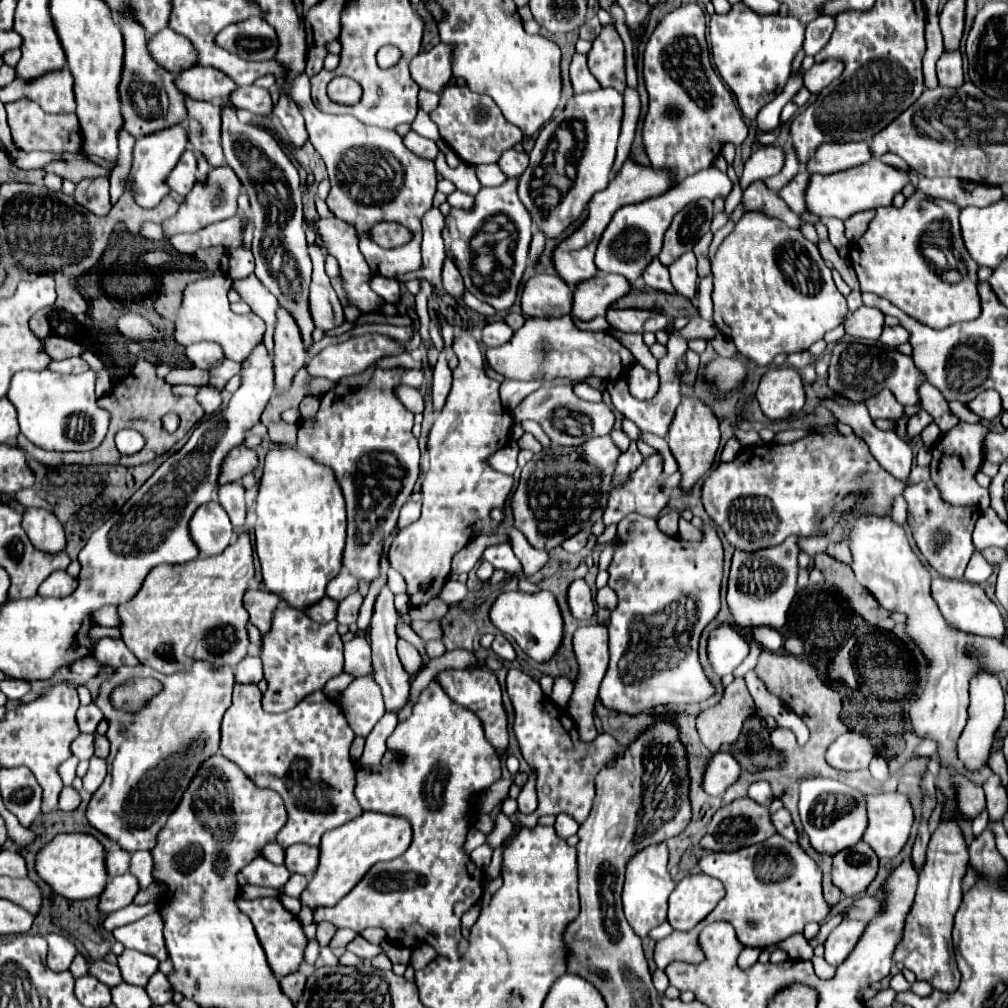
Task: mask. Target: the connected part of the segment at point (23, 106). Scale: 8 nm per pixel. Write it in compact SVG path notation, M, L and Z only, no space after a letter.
M27 98L5 104L5 110L7 110L7 122L9 122L9 128L11 128L13 144L17 146L17 150L23 150L23 152L53 152L53 154L81 152L83 138L81 138L79 120L77 120L75 114L47 114L35 102L29 102Z

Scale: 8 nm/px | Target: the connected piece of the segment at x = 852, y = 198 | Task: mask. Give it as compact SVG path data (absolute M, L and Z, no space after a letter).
M871 158L865 166L855 166L853 170L843 170L837 174L811 174L809 186L805 190L805 206L807 212L819 216L819 218L841 218L847 220L849 216L879 208L879 206L891 206L893 196L909 182L907 174L901 170L895 170L887 164L883 164L879 158Z

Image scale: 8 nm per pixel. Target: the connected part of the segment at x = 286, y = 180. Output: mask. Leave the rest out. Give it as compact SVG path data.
M223 106L221 112L221 146L227 164L233 168L241 184L249 194L251 218L255 226L253 256L255 256L255 276L271 290L279 304L285 306L297 320L305 344L311 342L313 320L309 316L307 294L311 282L311 258L307 254L305 230L303 230L303 200L299 174L291 160L285 156L277 140L261 126L239 122L233 108Z

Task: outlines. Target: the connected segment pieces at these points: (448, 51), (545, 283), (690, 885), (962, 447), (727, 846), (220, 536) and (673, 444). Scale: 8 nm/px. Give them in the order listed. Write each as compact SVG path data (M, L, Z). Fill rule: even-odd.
M439 42L429 52L421 52L411 60L411 76L419 88L441 92L453 76L453 46Z
M537 274L523 286L521 310L525 316L563 316L571 312L571 298L571 288L559 276Z
M685 876L669 896L669 924L687 932L697 926L723 898L723 884L711 876Z
M959 422L953 430L945 432L937 446L933 448L935 460L931 460L931 478L941 490L941 496L953 506L977 504L979 508L989 506L989 490L981 488L973 476L983 462L983 440L987 436L987 428L983 424L965 424Z
M739 798L715 812L715 816L711 818L707 826L705 836L701 838L701 848L713 850L713 852L731 852L731 850L739 850L751 844L759 844L773 834L775 834L775 828L769 820L767 806L761 806L753 802L751 798Z
M213 500L195 510L189 522L189 534L197 542L201 556L217 556L229 546L233 526L223 506Z
M681 396L681 406L677 406L677 414L675 414L669 434L667 434L667 442L669 442L669 448L671 448L677 464L679 464L679 470L683 474L679 486L683 490L689 490L713 466L715 452L719 448L719 418L717 418L717 414L705 402L695 402L689 396Z

